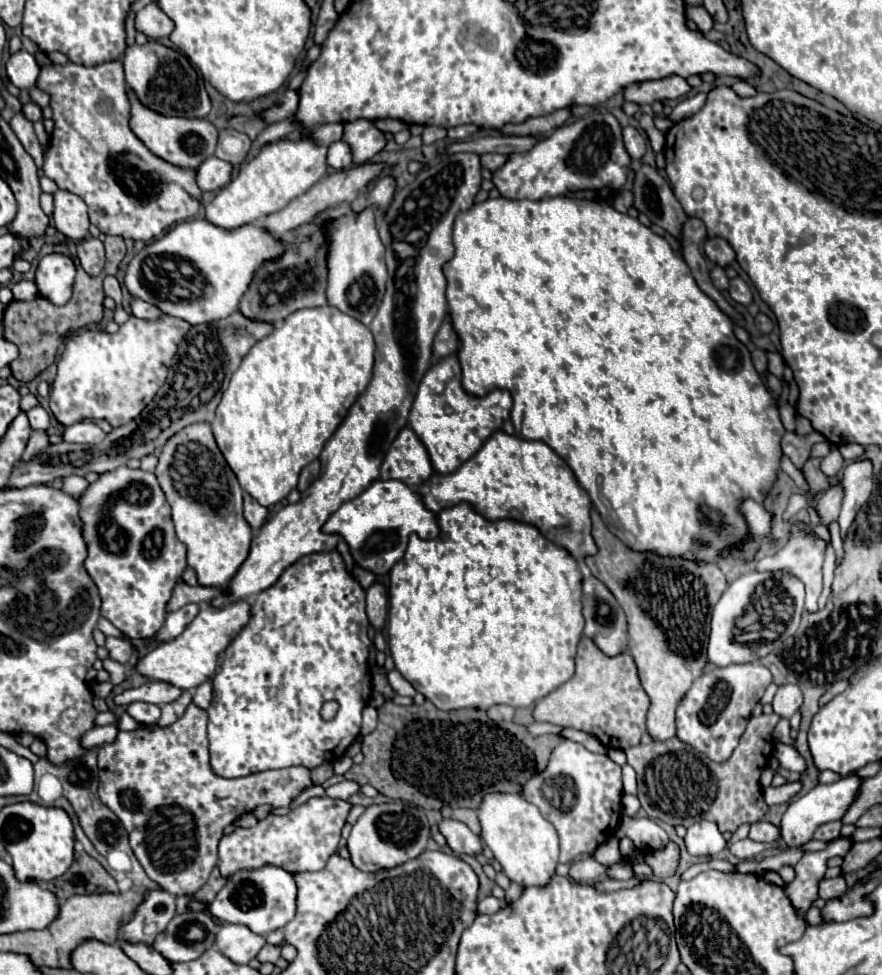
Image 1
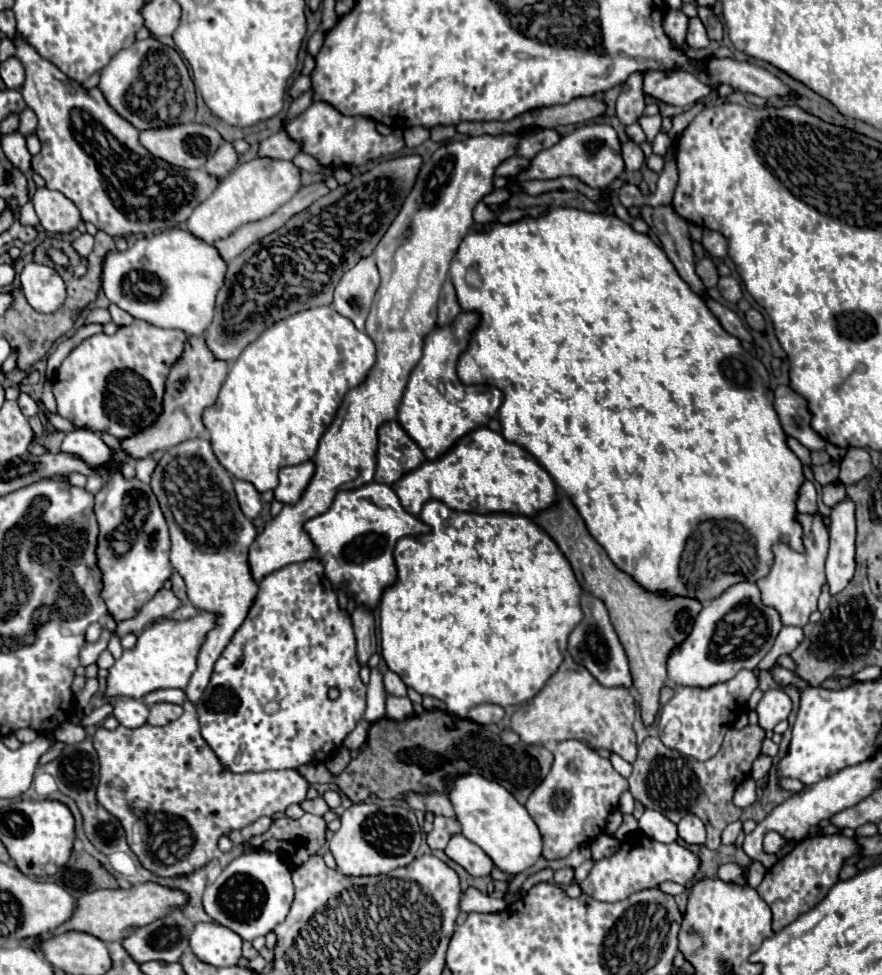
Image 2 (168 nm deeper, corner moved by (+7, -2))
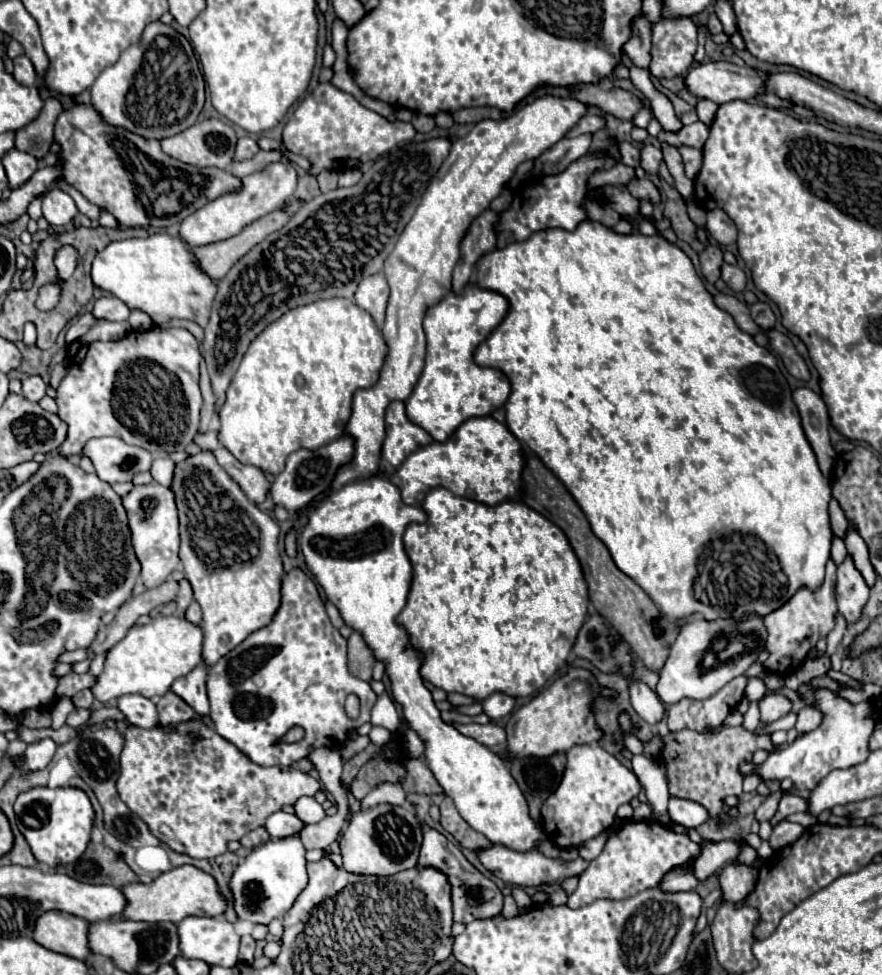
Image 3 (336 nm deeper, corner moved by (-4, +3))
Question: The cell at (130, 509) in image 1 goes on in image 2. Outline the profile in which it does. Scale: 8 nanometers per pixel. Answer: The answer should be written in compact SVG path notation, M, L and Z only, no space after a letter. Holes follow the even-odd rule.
M116 472L104 482L102 490L94 498L94 514L100 526L96 558L102 572L102 598L108 614L116 622L130 620L172 576L169 529L152 488L138 478L128 480ZM126 508L136 510L132 516L128 516Z

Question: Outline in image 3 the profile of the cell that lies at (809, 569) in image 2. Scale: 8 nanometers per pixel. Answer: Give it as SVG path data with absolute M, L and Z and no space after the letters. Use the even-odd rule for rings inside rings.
M833 561L827 563L827 575L825 583L821 589L817 589L817 595L813 591L797 591L785 607L773 611L773 615L767 615L763 619L765 629L767 629L767 639L765 639L765 651L769 653L767 661L763 667L769 673L787 677L791 675L809 655L809 651L815 647L815 643L825 637L833 627L835 627L835 615L837 615L837 601L835 601L835 565Z

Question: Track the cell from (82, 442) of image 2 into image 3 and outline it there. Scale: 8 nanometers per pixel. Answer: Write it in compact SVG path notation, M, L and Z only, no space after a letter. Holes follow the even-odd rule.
M117 437L91 439L85 445L83 453L93 461L99 479L107 483L133 481L135 473L149 471L153 461L149 451L127 445L123 439Z

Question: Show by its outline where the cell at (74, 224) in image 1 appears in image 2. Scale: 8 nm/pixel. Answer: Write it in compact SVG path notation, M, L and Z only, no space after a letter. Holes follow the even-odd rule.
M38 188L34 198L34 210L48 232L70 234L82 222L80 210L72 200L68 200L62 192L54 192L48 188Z

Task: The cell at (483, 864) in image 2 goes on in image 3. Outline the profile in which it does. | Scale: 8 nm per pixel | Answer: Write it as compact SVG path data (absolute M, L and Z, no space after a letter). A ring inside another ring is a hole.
M495 845L491 849L485 849L485 851L479 851L477 853L481 863L495 875L499 877L501 881L505 883L511 883L511 885L517 885L517 887L539 887L539 885L561 885L565 879L569 877L575 877L575 875L581 875L581 871L585 871L587 867L587 861L583 861L581 857L575 859L575 861L563 861L563 859L549 859L545 855L541 855L539 851L513 851L505 845Z

